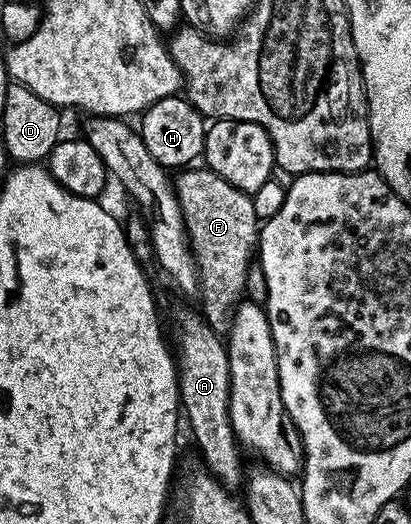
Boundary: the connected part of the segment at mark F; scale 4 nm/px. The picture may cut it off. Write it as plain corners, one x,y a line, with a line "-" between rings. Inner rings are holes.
194,165
179,175
182,176
176,179
174,192
178,194
186,232
190,234
190,248
198,266
198,295
200,300
202,299
200,314
218,336
224,337
230,332
230,317
234,314
234,308
246,295
248,269
256,259
260,220
254,208
253,198
247,192
236,189
236,185
224,181
224,177
220,177
216,172
202,165

